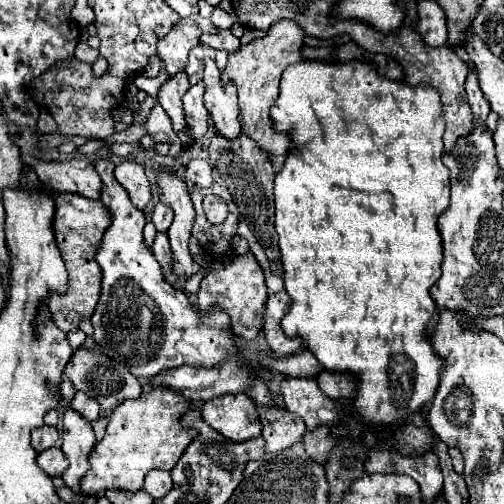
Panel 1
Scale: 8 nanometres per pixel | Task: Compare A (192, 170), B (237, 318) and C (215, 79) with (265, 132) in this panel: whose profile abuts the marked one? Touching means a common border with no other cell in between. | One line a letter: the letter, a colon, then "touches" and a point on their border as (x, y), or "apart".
A: apart
B: apart
C: touches (236, 99)

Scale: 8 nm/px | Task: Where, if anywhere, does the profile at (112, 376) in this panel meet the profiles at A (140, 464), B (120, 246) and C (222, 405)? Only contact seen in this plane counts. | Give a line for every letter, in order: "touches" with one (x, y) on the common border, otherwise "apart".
A: touches (127, 399)
B: touches (116, 362)
C: apart

